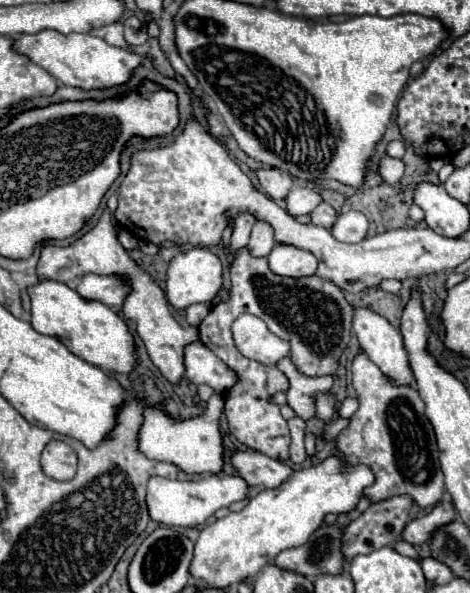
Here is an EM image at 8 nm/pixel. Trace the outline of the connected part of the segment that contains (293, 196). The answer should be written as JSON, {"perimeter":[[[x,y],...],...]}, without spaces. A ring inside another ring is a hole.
{"perimeter":[[[298,186],[288,194],[286,208],[292,216],[302,216],[302,214],[310,214],[320,202],[322,202],[322,196],[316,190]]]}

